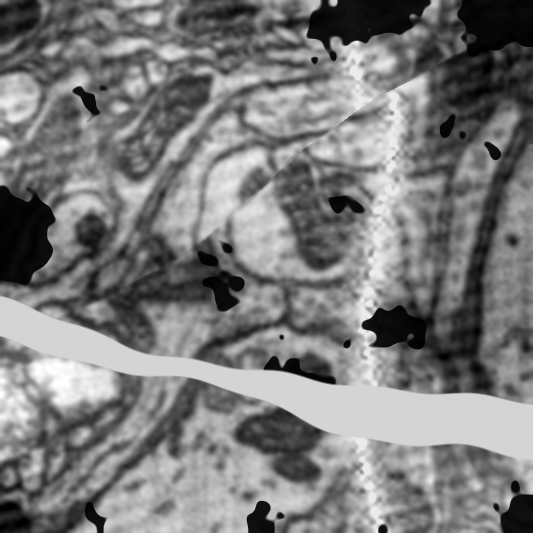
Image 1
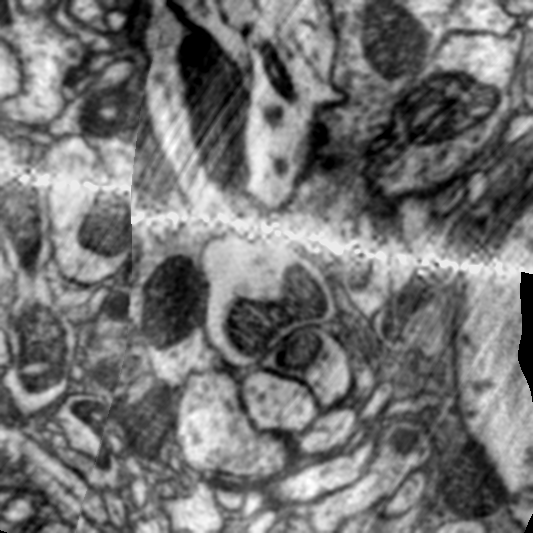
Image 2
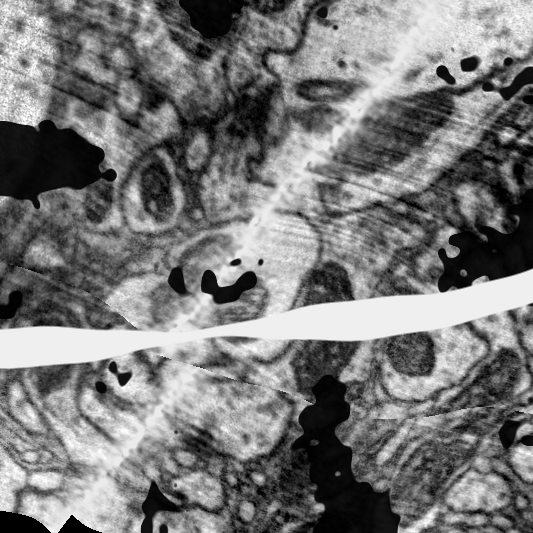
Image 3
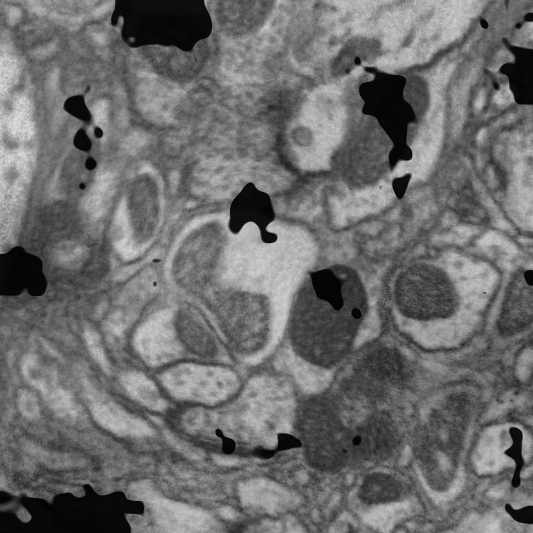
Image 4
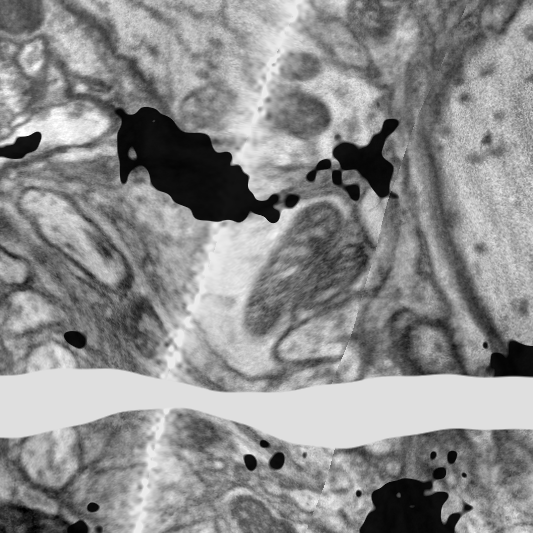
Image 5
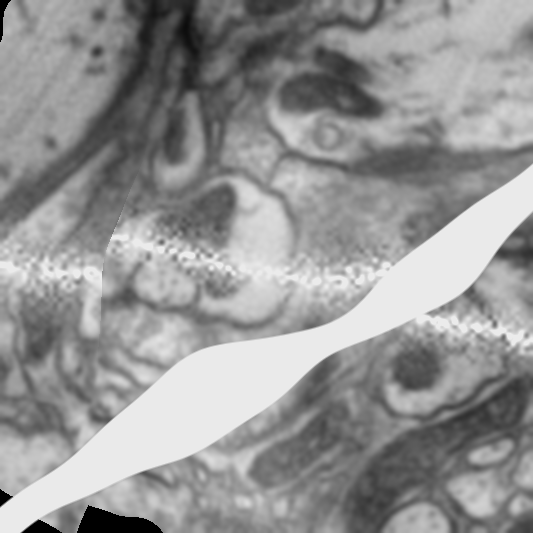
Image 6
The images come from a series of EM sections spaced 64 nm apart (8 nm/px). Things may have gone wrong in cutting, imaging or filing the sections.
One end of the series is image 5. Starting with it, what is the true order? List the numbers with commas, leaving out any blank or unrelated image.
5, 1, 6, 3, 2, 4

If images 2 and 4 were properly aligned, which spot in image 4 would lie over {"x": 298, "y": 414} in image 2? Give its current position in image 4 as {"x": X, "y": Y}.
{"x": 177, "y": 385}

